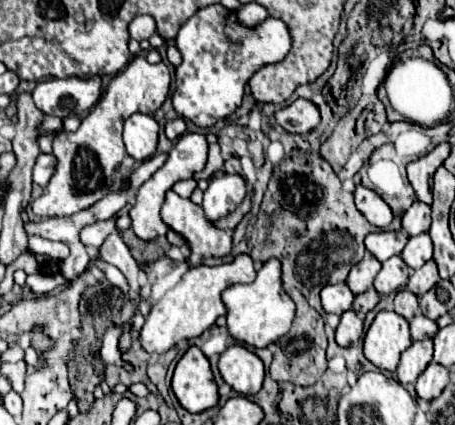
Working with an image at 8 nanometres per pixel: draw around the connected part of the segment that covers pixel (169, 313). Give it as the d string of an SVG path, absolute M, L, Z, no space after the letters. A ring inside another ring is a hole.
M239 254L233 262L221 266L195 266L189 268L181 280L167 290L151 308L141 334L139 342L145 352L161 354L173 348L179 340L191 340L201 336L207 328L215 324L219 316L225 314L225 306L221 302L221 292L231 284L247 284L255 280L255 264L247 254Z

